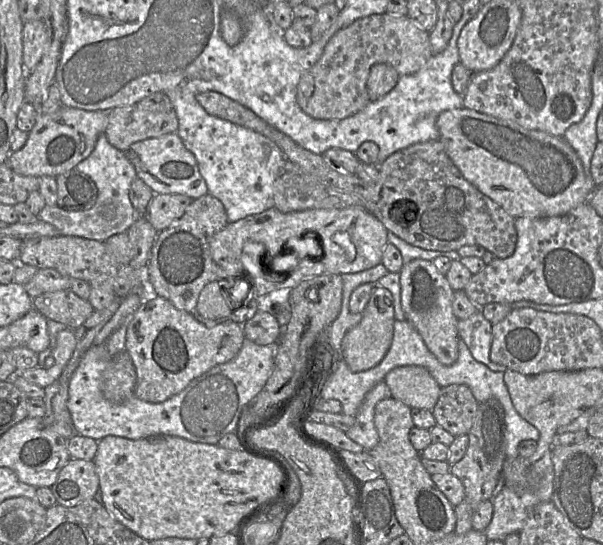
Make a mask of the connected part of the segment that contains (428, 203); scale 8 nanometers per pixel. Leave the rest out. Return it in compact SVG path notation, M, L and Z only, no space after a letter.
M207 91L197 95L197 101L204 110L213 116L227 120L233 124L258 132L272 140L292 163L298 165L305 173L317 178L338 192L346 192L360 196L366 207L385 228L407 243L434 251L457 251L465 245L480 245L495 257L510 257L516 248L517 232L515 218L509 215L499 204L481 193L467 181L459 169L447 155L444 144L439 140L417 143L391 154L379 166L379 177L375 183L362 181L356 174L347 174L330 168L322 155L312 153L301 147L289 136L269 125L253 111L218 92Z

